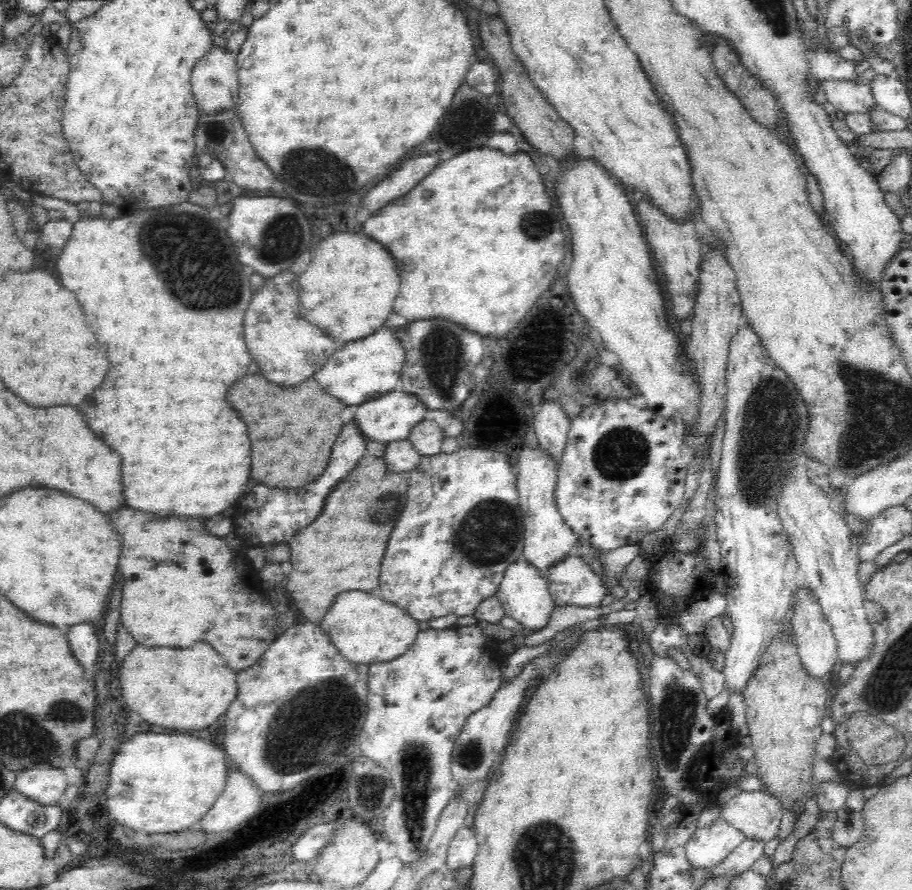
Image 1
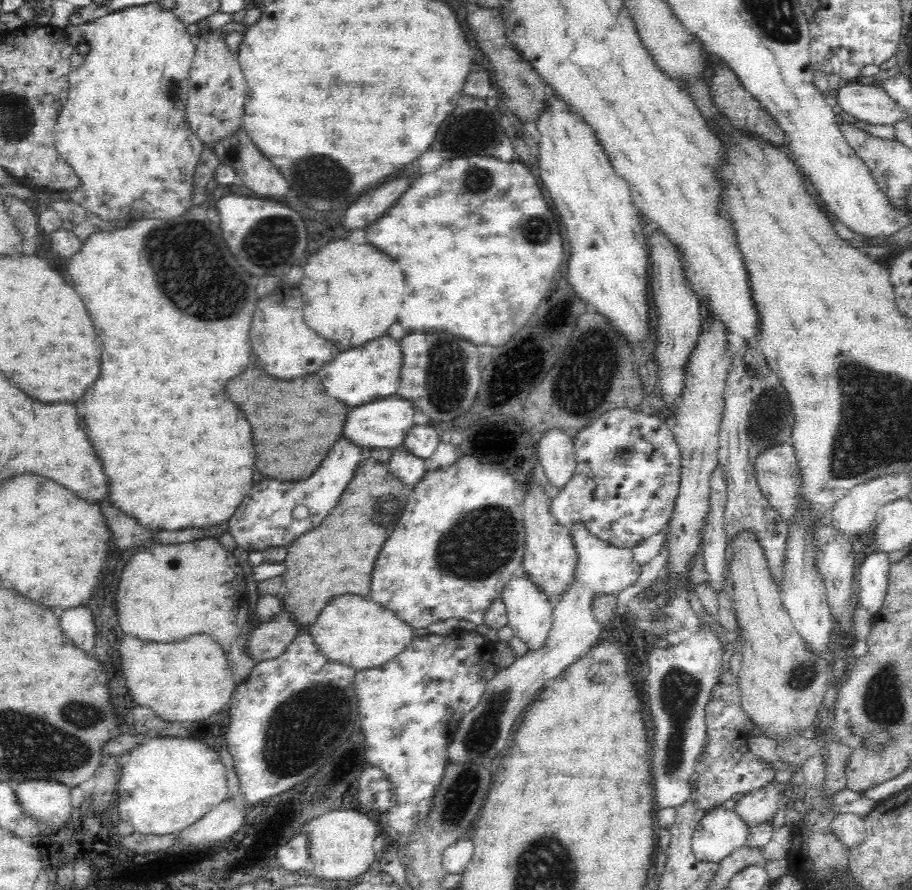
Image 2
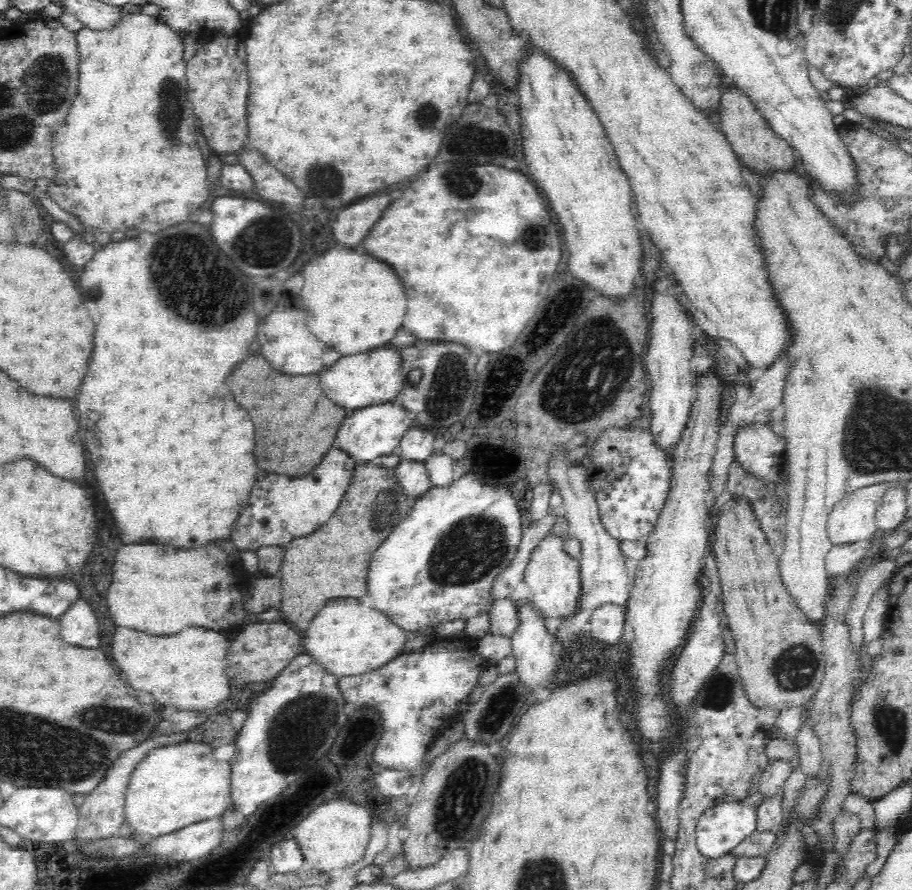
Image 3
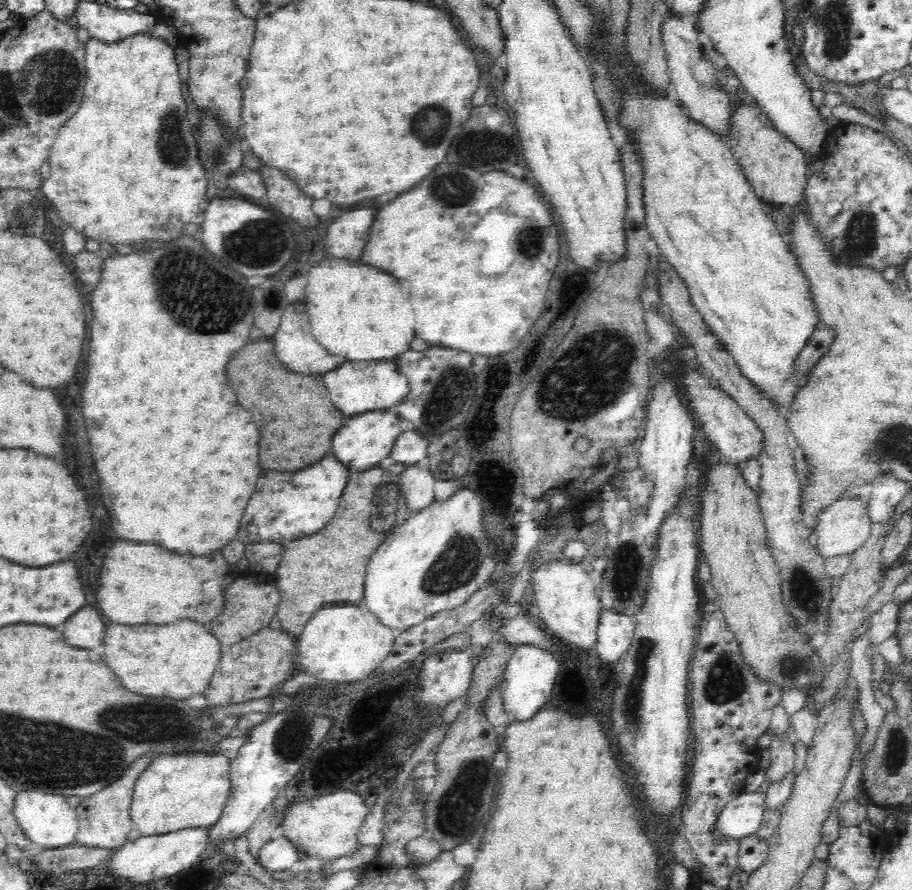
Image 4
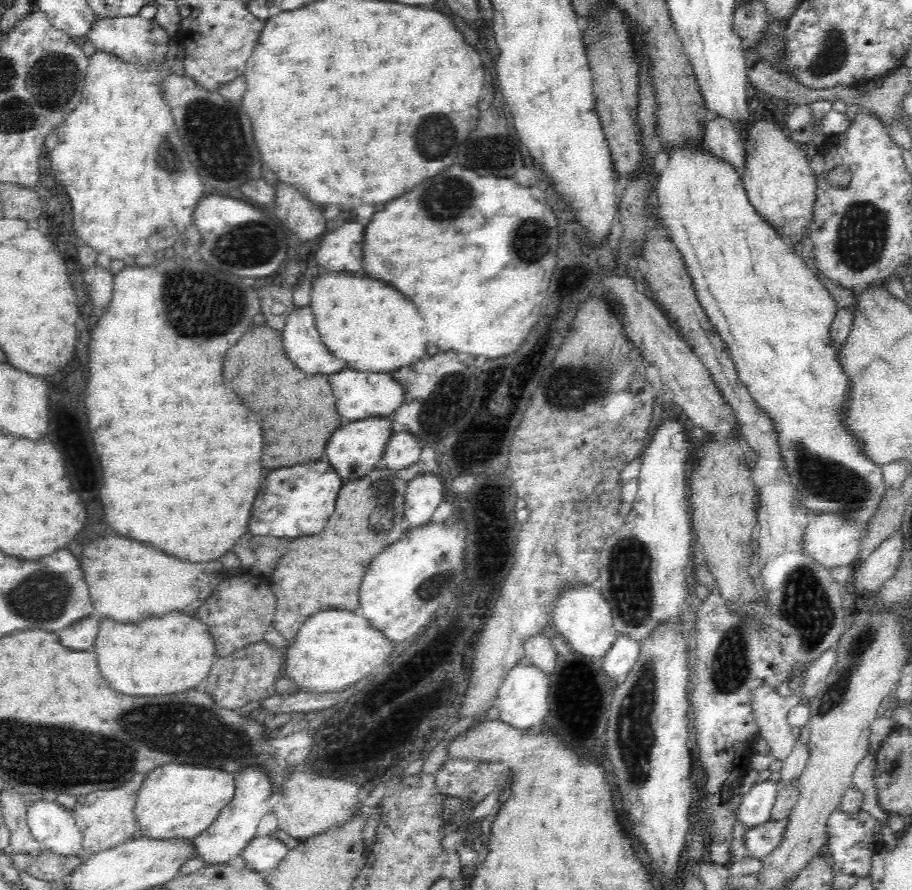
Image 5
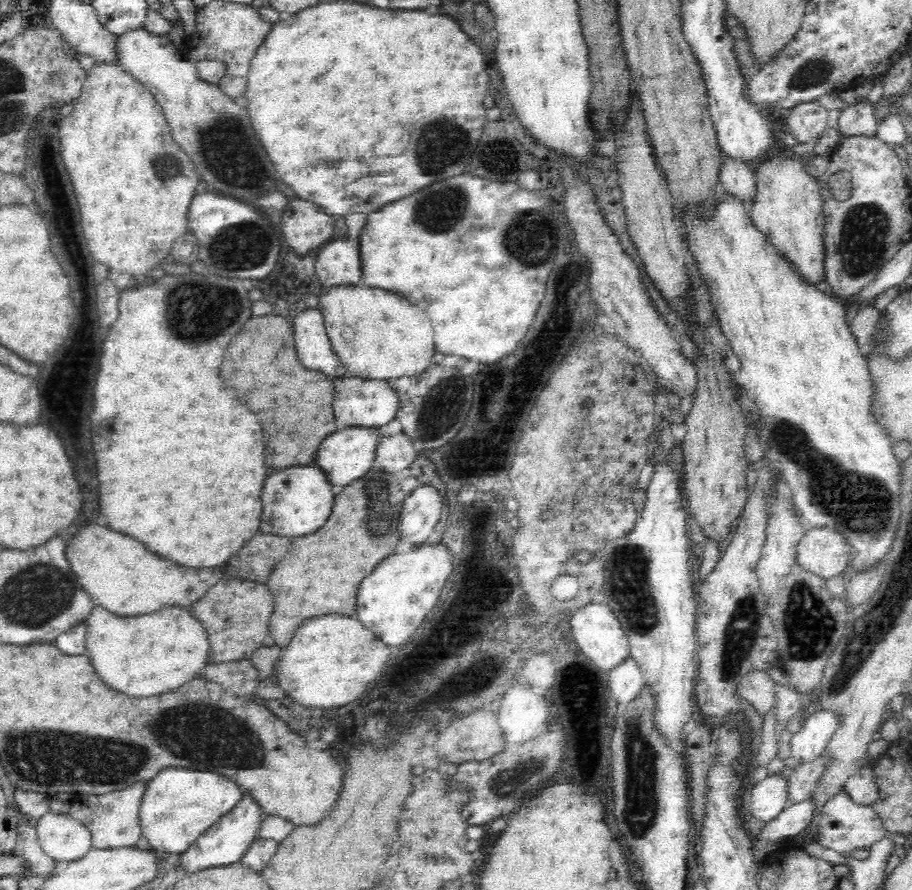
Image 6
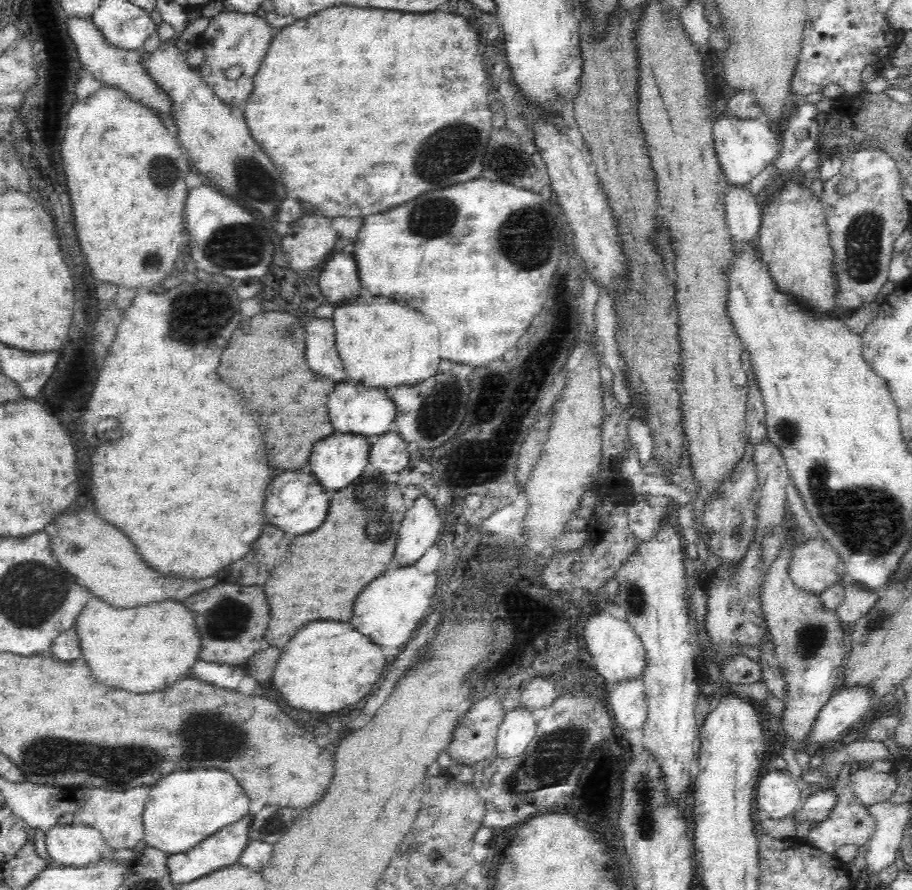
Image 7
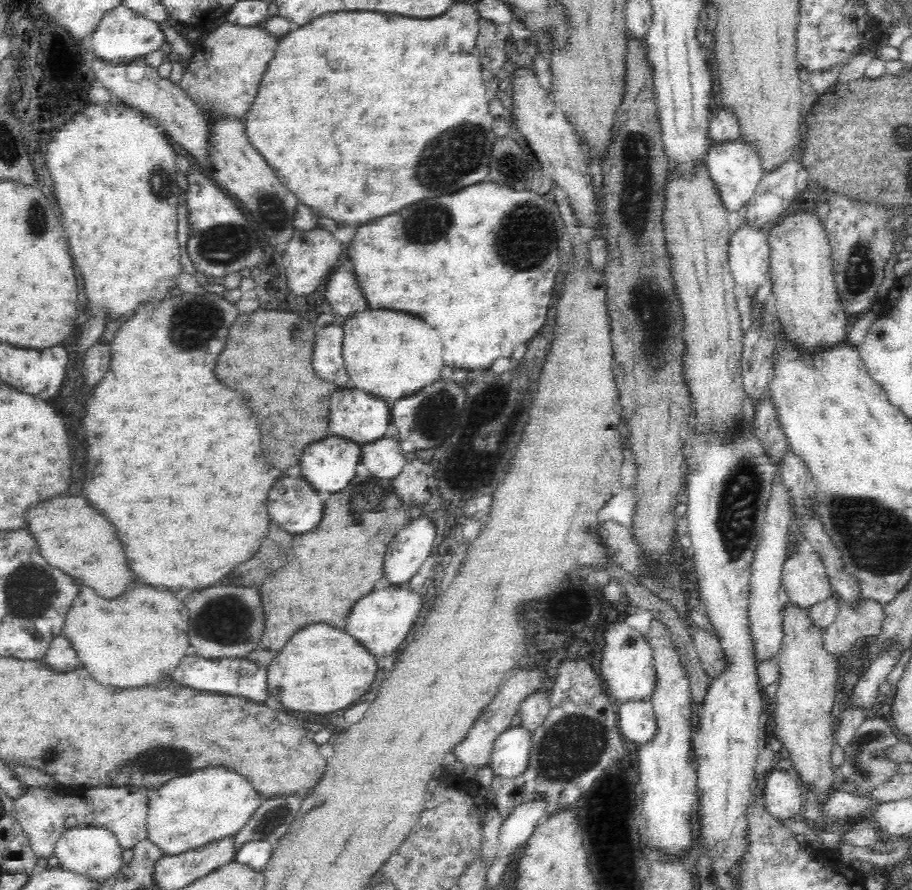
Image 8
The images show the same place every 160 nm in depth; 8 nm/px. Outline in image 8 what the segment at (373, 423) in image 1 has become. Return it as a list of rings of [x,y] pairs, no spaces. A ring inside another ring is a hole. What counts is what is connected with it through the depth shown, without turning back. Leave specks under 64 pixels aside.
[[[328,438],[302,450],[301,476],[318,493],[340,492],[354,478],[361,446],[351,440]]]

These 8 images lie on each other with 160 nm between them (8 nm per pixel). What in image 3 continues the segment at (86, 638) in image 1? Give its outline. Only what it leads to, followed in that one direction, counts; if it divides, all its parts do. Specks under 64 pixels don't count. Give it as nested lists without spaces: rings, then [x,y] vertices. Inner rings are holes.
[[[78,599],[59,618],[61,638],[71,646],[94,649],[100,644],[98,614]]]

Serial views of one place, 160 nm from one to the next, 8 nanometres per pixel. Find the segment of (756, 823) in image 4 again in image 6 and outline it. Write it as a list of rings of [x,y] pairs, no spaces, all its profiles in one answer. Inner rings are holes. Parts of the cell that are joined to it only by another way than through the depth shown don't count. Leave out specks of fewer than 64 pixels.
[[[780,774],[760,780],[751,792],[750,808],[752,816],[768,823],[774,820],[788,804],[788,779]]]

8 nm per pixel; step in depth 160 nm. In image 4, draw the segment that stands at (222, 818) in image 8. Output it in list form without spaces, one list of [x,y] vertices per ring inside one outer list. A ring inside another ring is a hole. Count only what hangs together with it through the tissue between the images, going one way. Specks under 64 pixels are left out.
[[[162,756],[138,778],[132,794],[130,816],[141,836],[163,835],[187,828],[208,828],[220,818],[229,799],[230,762],[220,756]]]

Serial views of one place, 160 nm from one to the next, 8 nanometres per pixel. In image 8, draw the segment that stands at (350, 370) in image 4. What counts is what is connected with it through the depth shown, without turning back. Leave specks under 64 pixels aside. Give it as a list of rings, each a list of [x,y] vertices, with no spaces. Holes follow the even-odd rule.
[[[338,390],[334,392],[332,404],[330,404],[330,420],[328,420],[328,432],[332,436],[342,436],[360,446],[370,444],[386,436],[384,432],[392,430],[391,416],[388,405],[383,400],[369,395],[360,390]]]

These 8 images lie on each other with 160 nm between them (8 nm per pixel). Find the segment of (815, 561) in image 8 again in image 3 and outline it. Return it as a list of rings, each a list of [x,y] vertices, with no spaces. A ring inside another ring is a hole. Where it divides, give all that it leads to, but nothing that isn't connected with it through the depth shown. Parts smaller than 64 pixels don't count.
[[[890,483],[872,484],[847,494],[837,502],[827,518],[830,544],[854,544],[872,541],[879,531],[875,525],[875,510]]]

